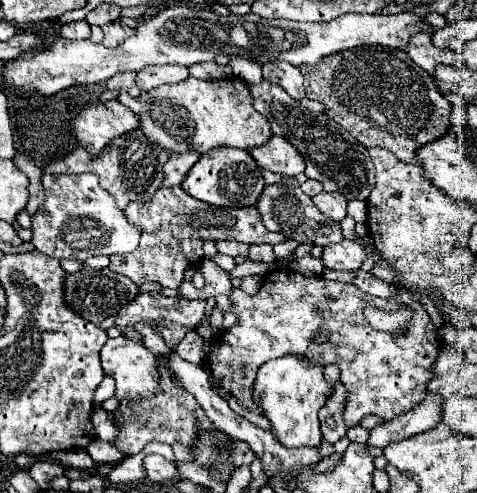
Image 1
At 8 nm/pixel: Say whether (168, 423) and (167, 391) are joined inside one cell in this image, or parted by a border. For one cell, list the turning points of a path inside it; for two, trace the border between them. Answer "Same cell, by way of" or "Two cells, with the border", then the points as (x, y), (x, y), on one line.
Same cell, by way of (163, 407)

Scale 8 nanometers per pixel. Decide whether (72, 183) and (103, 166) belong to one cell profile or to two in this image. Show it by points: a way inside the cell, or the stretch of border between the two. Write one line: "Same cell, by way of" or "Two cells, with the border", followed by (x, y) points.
Two cells, with the border (43, 173), (83, 174), (84, 172), (95, 172), (99, 176), (101, 187), (105, 188), (113, 196), (113, 199), (116, 199), (116, 202), (118, 204)

